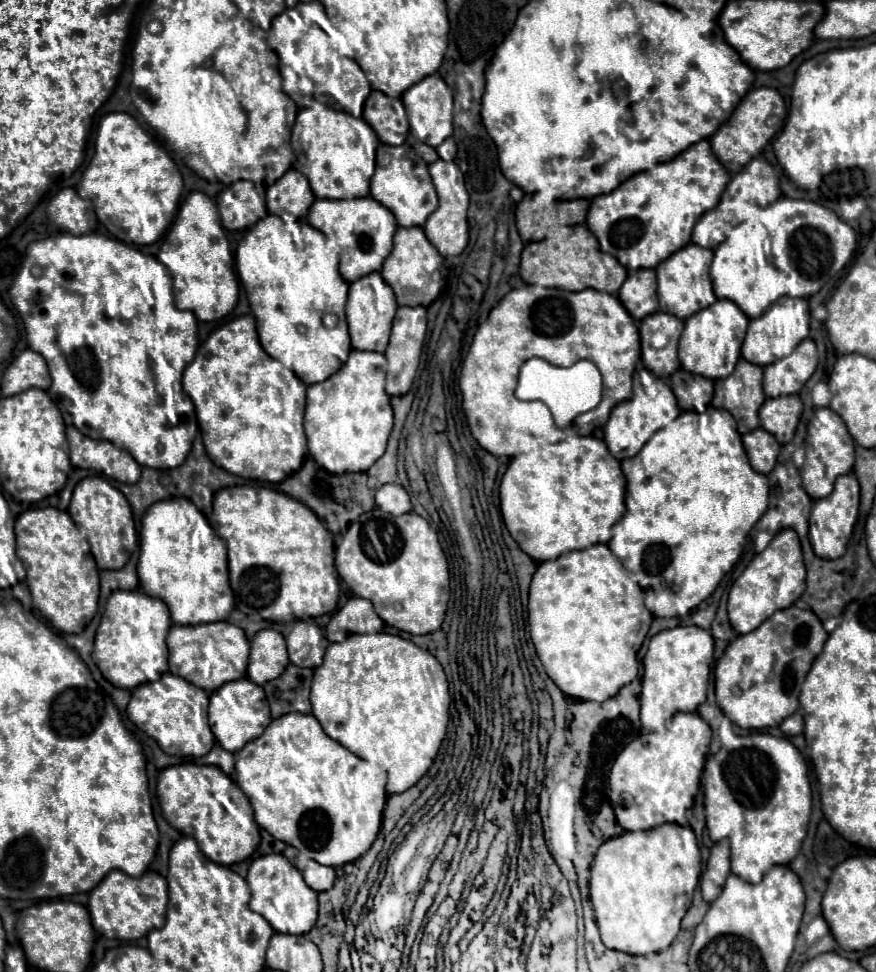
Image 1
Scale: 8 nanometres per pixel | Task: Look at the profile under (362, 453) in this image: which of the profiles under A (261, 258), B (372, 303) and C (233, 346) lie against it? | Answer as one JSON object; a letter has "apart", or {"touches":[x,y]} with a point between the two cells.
{"A":{"touches":[333,372]},"B":{"touches":[367,350]},"C":{"touches":[303,422]}}

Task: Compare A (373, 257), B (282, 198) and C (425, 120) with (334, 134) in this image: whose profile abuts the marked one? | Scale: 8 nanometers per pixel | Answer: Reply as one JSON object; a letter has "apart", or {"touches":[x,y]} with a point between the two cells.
{"A":{"touches":[342,199]},"B":{"touches":[308,182]},"C":"apart"}

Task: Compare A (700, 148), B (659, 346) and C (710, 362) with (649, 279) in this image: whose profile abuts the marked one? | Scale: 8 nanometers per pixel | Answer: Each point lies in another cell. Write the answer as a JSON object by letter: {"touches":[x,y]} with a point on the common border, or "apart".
{"A":{"touches":[640,268]},"B":{"touches":[648,314]},"C":"apart"}

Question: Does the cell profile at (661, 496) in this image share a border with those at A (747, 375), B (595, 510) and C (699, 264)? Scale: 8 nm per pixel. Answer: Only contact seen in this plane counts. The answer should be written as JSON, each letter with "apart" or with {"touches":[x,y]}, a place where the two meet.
{"A":{"touches":[731,415]},"B":{"touches":[624,502]},"C":"apart"}

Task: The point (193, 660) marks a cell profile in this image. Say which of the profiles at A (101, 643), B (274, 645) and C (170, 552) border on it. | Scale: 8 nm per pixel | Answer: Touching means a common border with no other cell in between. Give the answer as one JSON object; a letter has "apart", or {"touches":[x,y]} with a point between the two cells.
{"A":{"touches":[167,648]},"B":{"touches":[247,658]},"C":{"touches":[198,624]}}

